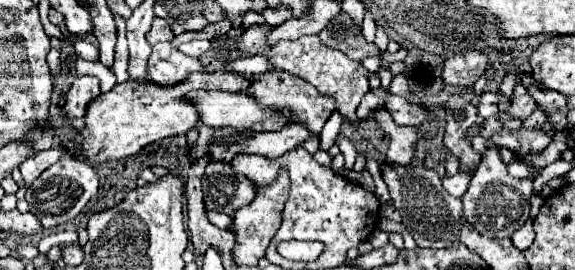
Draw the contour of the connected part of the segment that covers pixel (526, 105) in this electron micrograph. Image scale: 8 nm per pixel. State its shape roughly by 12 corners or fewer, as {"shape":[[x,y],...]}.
{"shape":[[531,95],[513,99],[509,109],[499,115],[505,123],[513,117],[523,121],[537,109]]}

